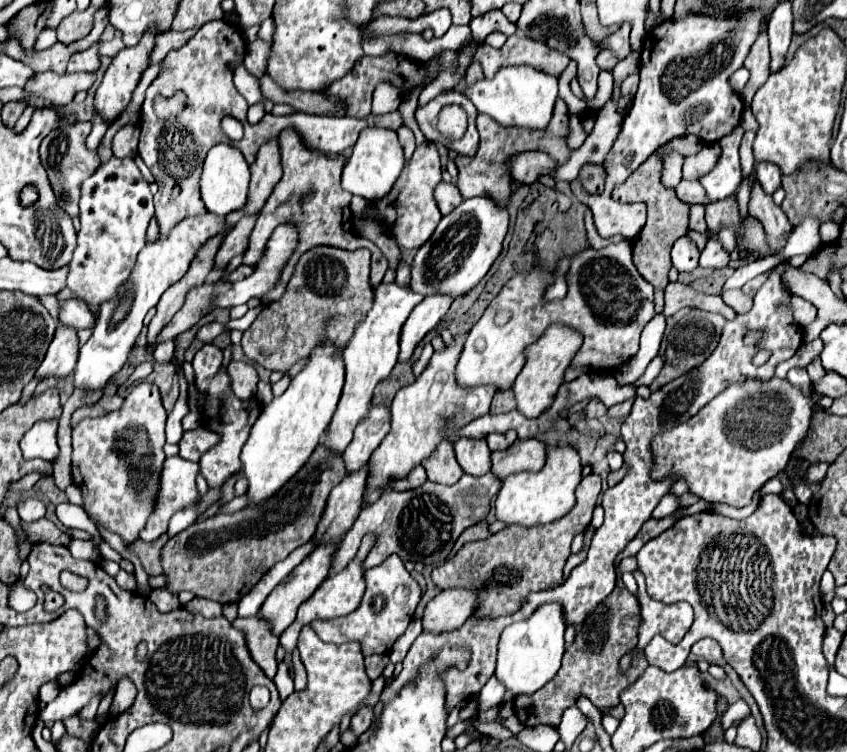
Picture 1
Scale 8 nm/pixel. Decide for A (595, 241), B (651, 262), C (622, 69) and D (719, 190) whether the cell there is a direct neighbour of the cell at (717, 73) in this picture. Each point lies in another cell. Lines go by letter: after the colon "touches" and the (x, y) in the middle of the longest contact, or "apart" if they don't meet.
A: touches (599, 233)
B: touches (636, 202)
C: touches (639, 62)
D: touches (728, 133)

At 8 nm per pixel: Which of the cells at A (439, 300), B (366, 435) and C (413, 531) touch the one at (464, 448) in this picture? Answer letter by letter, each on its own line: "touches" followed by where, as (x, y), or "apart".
A: apart
B: apart
C: touches (478, 475)

